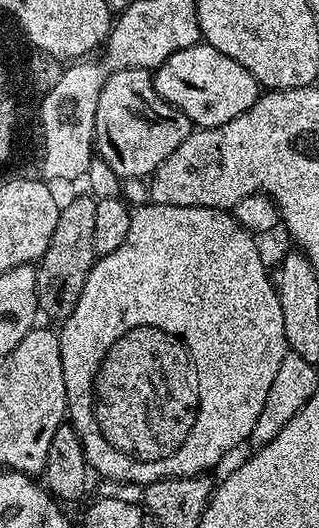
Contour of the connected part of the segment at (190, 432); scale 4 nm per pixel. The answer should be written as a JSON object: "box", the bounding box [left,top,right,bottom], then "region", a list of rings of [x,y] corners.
{"box":[59,203,287,487],"region":[[[150,203],[136,206],[131,212],[131,231],[127,231],[127,239],[123,243],[123,247],[118,247],[116,251],[111,251],[96,258],[86,281],[83,283],[82,294],[79,295],[78,302],[75,303],[75,309],[71,311],[69,317],[63,321],[60,327],[62,327],[62,329],[59,329],[59,336],[61,339],[61,358],[63,359],[63,383],[65,384],[67,403],[69,404],[67,421],[82,443],[88,468],[94,474],[97,472],[99,476],[106,477],[109,481],[130,481],[131,484],[138,485],[138,487],[150,485],[151,482],[164,477],[195,477],[208,474],[210,472],[208,469],[215,468],[232,449],[239,448],[244,441],[248,442],[252,438],[255,423],[263,411],[263,403],[267,403],[267,391],[271,391],[271,382],[275,380],[275,374],[279,372],[279,363],[283,363],[287,352],[280,295],[277,293],[277,287],[270,270],[265,267],[260,258],[256,236],[250,233],[248,229],[244,229],[237,222],[236,216],[232,212],[224,209],[208,209],[202,205],[175,207],[174,205],[154,205]]]}

